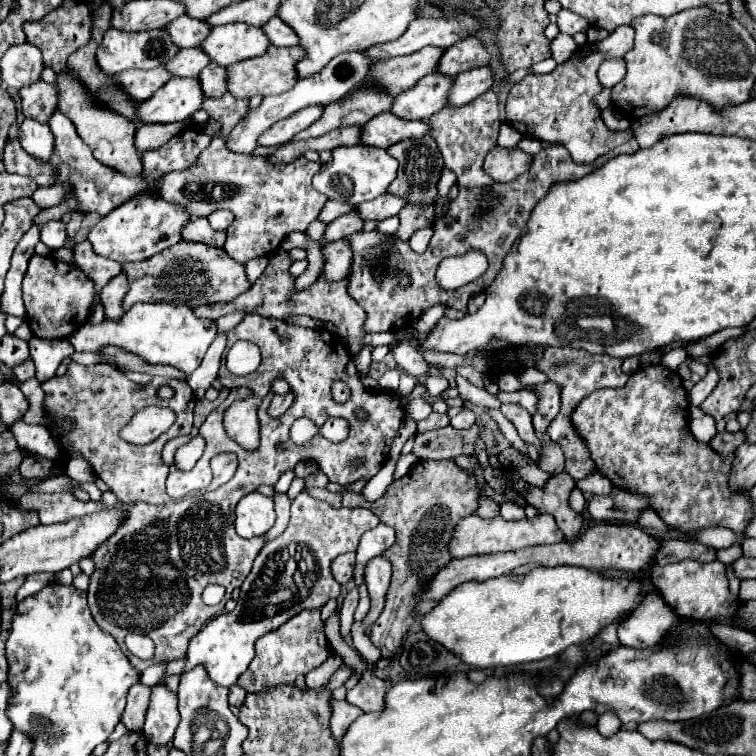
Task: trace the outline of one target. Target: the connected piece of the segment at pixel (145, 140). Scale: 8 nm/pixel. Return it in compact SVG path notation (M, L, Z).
M171 122L171 124L143 124L141 128L137 128L134 142L139 152L145 150L153 150L159 148L175 136L177 132L181 132L187 126L187 122Z

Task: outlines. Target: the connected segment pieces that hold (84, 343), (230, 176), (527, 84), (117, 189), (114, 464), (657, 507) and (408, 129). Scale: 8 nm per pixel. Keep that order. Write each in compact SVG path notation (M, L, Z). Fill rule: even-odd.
M147 302L135 304L129 312L123 314L119 322L103 320L101 324L83 324L79 332L73 332L67 340L75 348L75 352L95 352L105 344L121 346L129 352L139 354L149 364L171 364L185 372L187 376L199 368L207 348L217 336L217 326L213 320L197 318L185 304L173 302Z
M215 138L197 158L197 162L185 170L185 172L169 172L161 184L157 186L157 192L165 198L165 200L173 200L173 202L181 202L185 204L187 212L191 217L207 217L211 212L225 208L231 210L235 214L235 224L237 224L237 238L245 236L245 246L237 246L237 262L245 264L253 258L259 256L269 256L273 254L281 242L285 240L287 234L299 230L305 232L307 226L319 216L323 204L325 204L325 196L319 194L313 184L311 178L319 172L321 164L319 162L309 162L307 158L299 158L293 160L291 164L271 164L267 160L267 156L255 156L255 154L235 154L229 152L223 138Z
M619 26L605 40L595 42L595 44L587 42L587 44L579 46L579 50L567 62L559 64L555 68L555 72L543 74L543 76L539 76L539 74L525 76L517 86L511 88L511 94L509 94L507 106L505 106L505 122L511 124L523 136L531 136L531 138L537 138L537 140L543 140L543 142L549 142L549 144L563 144L571 152L571 158L579 164L593 162L597 156L603 156L603 154L611 152L613 148L617 148L619 144L633 138L631 130L623 130L623 132L609 130L601 120L599 106L595 104L595 96L603 90L601 84L599 84L599 78L597 78L597 68L609 56L625 56L625 52L633 46L633 34L635 32L633 32L631 26Z
M55 112L51 116L49 128L55 136L55 152L51 154L51 160L49 160L55 174L59 174L59 176L55 176L55 184L69 182L69 188L71 188L69 198L77 200L77 212L81 212L81 214L95 212L99 216L105 216L115 206L123 204L131 196L145 190L145 184L141 182L141 178L123 178L123 174L115 172L113 168L107 168L99 160L95 160L89 146L77 136L73 122L67 116L63 116L61 112Z
M77 362L69 364L69 370L65 376L53 376L47 382L41 384L45 392L43 400L43 412L51 422L47 422L47 430L57 440L61 452L57 458L57 468L65 468L67 460L73 454L83 456L87 462L91 462L97 478L101 478L105 484L113 488L113 492L125 502L147 502L147 504L167 504L173 498L165 492L165 480L167 480L167 464L161 458L161 450L167 440L189 434L193 428L193 412L196 404L196 396L189 388L187 382L181 380L169 380L169 378L153 378L149 386L139 386L131 382L121 370L117 370L111 364L93 364L93 366L81 366ZM161 386L171 386L175 390L171 400L157 398L157 390ZM145 406L165 406L171 408L177 416L175 424L161 434L155 442L147 446L137 446L131 442L125 442L119 432L121 428L135 416L135 412L143 410ZM61 420L71 422L71 430L63 430L59 424Z
M645 364L623 388L605 388L589 394L571 414L573 428L583 436L587 450L599 472L611 478L611 484L621 490L645 496L659 518L677 530L697 530L709 526L723 526L733 532L745 532L753 520L753 504L749 492L735 492L729 488L729 472L735 456L719 456L709 444L697 442L689 430L689 400L683 380L677 372L663 364Z
M383 112L361 128L361 144L375 148L391 148L401 140L419 138L423 134L431 134L429 122L419 122L419 120L411 122L399 116L395 118L395 114L391 112Z

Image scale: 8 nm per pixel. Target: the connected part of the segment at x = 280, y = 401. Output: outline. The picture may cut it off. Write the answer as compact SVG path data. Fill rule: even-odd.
M291 392L285 394L285 396L273 396L267 414L269 414L271 418L279 418L279 416L283 416L283 414L287 412L287 408L291 406L291 402L293 402L293 394L291 394Z

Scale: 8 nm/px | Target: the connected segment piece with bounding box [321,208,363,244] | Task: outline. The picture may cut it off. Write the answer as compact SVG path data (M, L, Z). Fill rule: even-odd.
M351 210L349 214L343 214L339 218L335 218L325 232L325 238L321 240L321 244L329 242L329 240L341 240L343 236L349 236L353 232L363 230L363 220L359 220L359 210Z

